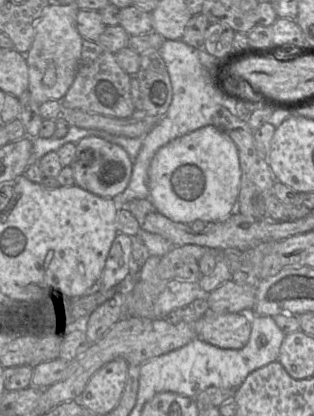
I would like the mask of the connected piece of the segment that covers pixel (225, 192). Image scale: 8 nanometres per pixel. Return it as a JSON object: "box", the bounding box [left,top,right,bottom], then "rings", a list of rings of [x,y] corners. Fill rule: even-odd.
{"box":[149,125,241,223],"rings":[[[207,125],[162,146],[149,167],[149,198],[156,210],[178,223],[225,220],[237,207],[241,168],[234,141],[214,125]]]}

